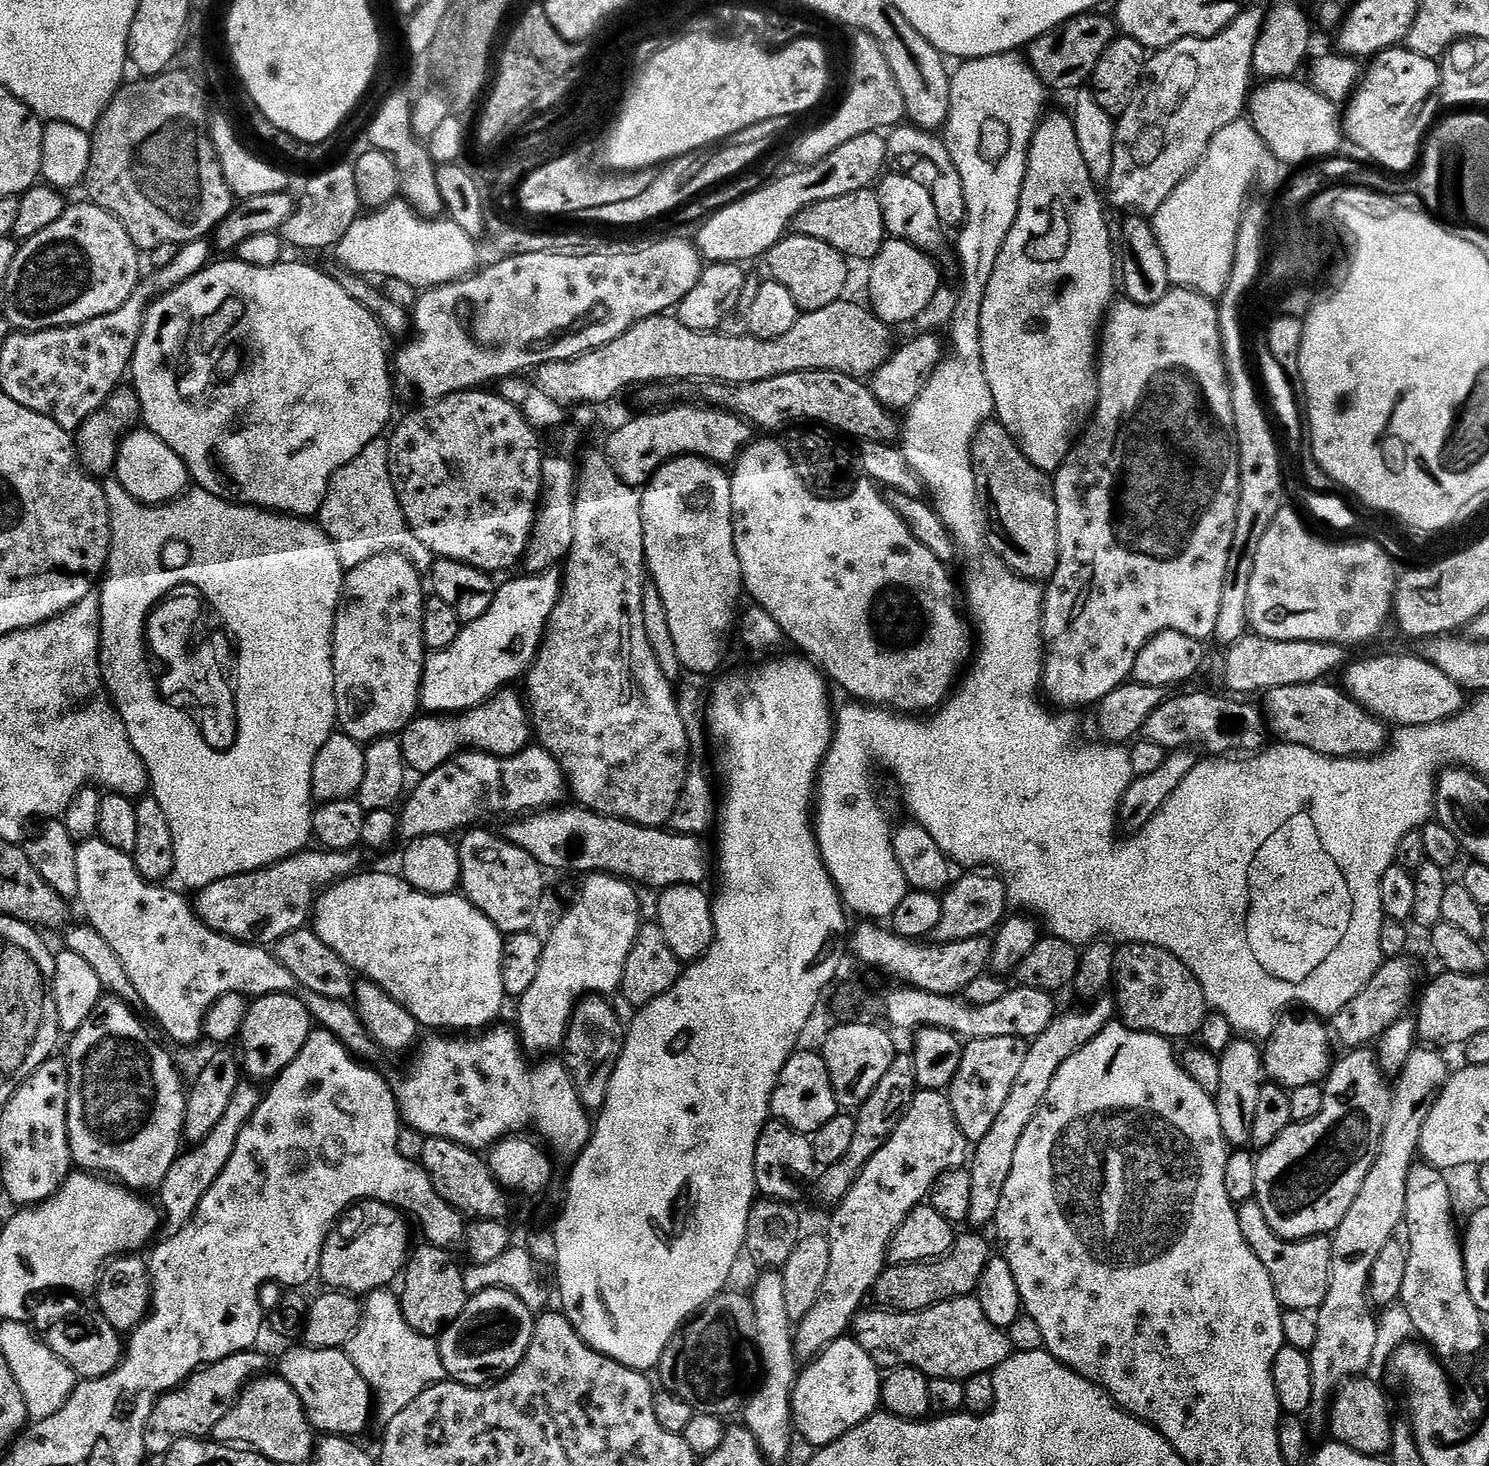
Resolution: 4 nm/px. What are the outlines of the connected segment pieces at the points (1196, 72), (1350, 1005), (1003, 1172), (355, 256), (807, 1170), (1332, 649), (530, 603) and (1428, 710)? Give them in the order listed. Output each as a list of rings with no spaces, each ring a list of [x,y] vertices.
[[[1251,6],[1245,7],[1243,11],[1241,11],[1240,16],[1238,18],[1234,18],[1234,22],[1230,22],[1230,26],[1226,26],[1226,30],[1222,30],[1218,33],[1217,36],[1191,36],[1190,38],[1182,38],[1182,42],[1174,42],[1174,46],[1170,46],[1169,48],[1159,49],[1149,59],[1148,64],[1144,67],[1144,81],[1140,83],[1140,89],[1138,90],[1138,94],[1134,98],[1134,102],[1130,102],[1130,106],[1126,110],[1126,114],[1119,119],[1116,120],[1116,146],[1114,148],[1114,170],[1112,171],[1111,177],[1107,182],[1106,191],[1108,191],[1107,199],[1110,201],[1112,199],[1112,204],[1116,208],[1121,208],[1121,213],[1124,214],[1139,214],[1145,218],[1155,217],[1156,211],[1160,209],[1162,206],[1162,202],[1166,202],[1166,198],[1170,198],[1170,194],[1174,194],[1174,190],[1179,186],[1181,182],[1183,182],[1189,174],[1193,172],[1193,170],[1200,165],[1201,160],[1204,159],[1204,155],[1206,154],[1206,150],[1210,146],[1210,142],[1214,138],[1214,134],[1218,134],[1218,130],[1222,130],[1222,126],[1230,126],[1230,122],[1234,122],[1235,120],[1241,119],[1245,115],[1246,109],[1250,104],[1250,89],[1253,87],[1252,80],[1254,81],[1254,73],[1252,70],[1252,63],[1254,62],[1254,46],[1258,42],[1258,34],[1260,33],[1260,28],[1264,24],[1265,13],[1263,11],[1259,12],[1256,8],[1251,8]]]
[[[1385,959],[1380,969],[1372,975],[1372,981],[1350,1002],[1346,1002],[1346,1006],[1342,1006],[1336,1016],[1331,1017],[1331,1035],[1339,1043],[1341,1040],[1346,1046],[1345,1049],[1355,1050],[1379,1041],[1380,1037],[1386,1034],[1386,1030],[1394,1026],[1394,1022],[1406,1015],[1411,1004],[1413,1007],[1414,997],[1417,995],[1416,968],[1406,959]]]
[[[1105,994],[1084,1006],[1081,1012],[1061,1011],[1052,1019],[1050,1026],[1042,1030],[1042,1034],[1031,1037],[1026,1050],[1026,1062],[1022,1062],[1022,1071],[1019,1072],[1014,1086],[1010,1089],[1010,1098],[1006,1098],[1006,1103],[998,1113],[994,1126],[990,1126],[990,1134],[986,1134],[986,1138],[982,1138],[975,1145],[974,1155],[970,1160],[974,1190],[970,1193],[969,1225],[985,1226],[995,1221],[998,1206],[1002,1202],[1002,1190],[1006,1190],[1006,1178],[1010,1178],[1010,1166],[1014,1166],[1014,1154],[1018,1150],[1018,1142],[1022,1142],[1022,1134],[1026,1134],[1026,1126],[1034,1122],[1034,1114],[1038,1114],[1046,1093],[1054,1082],[1054,1074],[1058,1074],[1062,1062],[1074,1058],[1074,1054],[1082,1050],[1082,1046],[1098,1038],[1098,1034],[1102,1034],[1106,1026],[1114,1023],[1117,1016],[1115,999]]]
[[[397,198],[384,208],[377,208],[357,218],[350,226],[350,230],[346,230],[346,234],[337,242],[334,255],[337,256],[336,260],[341,267],[348,268],[360,276],[367,278],[377,278],[376,276],[380,276],[379,278],[383,278],[384,280],[398,278],[401,282],[410,282],[410,286],[414,286],[417,290],[427,290],[436,288],[439,284],[452,284],[455,280],[462,280],[465,276],[473,275],[478,268],[478,265],[476,265],[476,246],[478,246],[477,241],[472,239],[466,230],[462,230],[461,226],[456,225],[451,218],[425,218],[416,212],[408,201],[403,198]]]
[[[769,1119],[758,1138],[758,1146],[754,1154],[754,1170],[756,1171],[756,1191],[761,1197],[795,1205],[811,1188],[813,1191],[818,1180],[818,1165],[814,1158],[811,1139],[803,1132],[795,1132],[791,1126],[782,1123],[781,1120]]]
[[[1249,634],[1243,636],[1237,644],[1231,645],[1227,649],[1228,657],[1224,660],[1224,684],[1232,692],[1257,692],[1257,694],[1263,694],[1270,691],[1272,688],[1278,686],[1294,686],[1295,684],[1318,684],[1329,679],[1328,676],[1331,672],[1339,673],[1341,669],[1349,663],[1350,657],[1347,656],[1345,645],[1343,644],[1327,644],[1326,642],[1310,642],[1309,640],[1265,640],[1263,636],[1257,636],[1255,634]]]
[[[549,570],[535,574],[523,574],[517,580],[508,580],[501,583],[496,589],[494,603],[482,618],[467,621],[461,627],[458,638],[446,650],[432,652],[424,662],[424,678],[420,687],[420,708],[428,714],[455,714],[468,712],[499,696],[516,679],[527,677],[532,671],[540,655],[541,645],[544,643],[548,631],[548,620],[552,611],[560,600],[562,576],[559,571]]]
[[[1423,655],[1376,656],[1373,660],[1349,663],[1343,669],[1342,688],[1367,712],[1372,712],[1389,725],[1405,724],[1419,730],[1424,724],[1440,724],[1452,716],[1459,715],[1466,707],[1465,689],[1457,686],[1438,666],[1434,666]]]

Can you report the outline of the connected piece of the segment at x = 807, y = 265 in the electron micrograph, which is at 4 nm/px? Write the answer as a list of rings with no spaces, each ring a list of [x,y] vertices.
[[[789,234],[775,244],[766,254],[768,268],[771,279],[777,280],[782,286],[786,286],[792,294],[794,300],[798,302],[801,313],[822,310],[822,306],[830,306],[835,300],[841,299],[845,295],[844,287],[848,284],[848,264],[849,261],[834,246],[826,246],[826,242],[818,242],[818,238],[806,238]]]

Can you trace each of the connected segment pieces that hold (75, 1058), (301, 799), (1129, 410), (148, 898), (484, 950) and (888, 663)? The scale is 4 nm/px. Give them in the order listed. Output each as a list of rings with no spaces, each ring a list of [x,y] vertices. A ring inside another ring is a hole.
[[[108,994],[94,1006],[90,1018],[82,1022],[82,1026],[71,1037],[72,1056],[68,1066],[68,1081],[70,1082],[70,1094],[68,1095],[68,1141],[72,1151],[72,1163],[77,1169],[93,1174],[103,1174],[108,1178],[115,1178],[125,1188],[133,1190],[148,1190],[144,1188],[159,1189],[162,1178],[170,1171],[170,1166],[174,1166],[177,1156],[181,1155],[182,1141],[184,1140],[184,1111],[186,1110],[186,1084],[180,1081],[180,1072],[176,1069],[176,1064],[172,1061],[172,1056],[156,1041],[157,1033],[147,1028],[142,1021],[136,1017],[136,1012],[131,1003],[120,1000],[118,997]]]
[[[108,478],[103,481],[104,493],[108,499],[108,505],[110,506],[110,518],[112,519],[112,545],[110,546],[110,554],[108,555],[108,566],[106,569],[106,575],[102,580],[102,588],[104,584],[104,590],[99,591],[100,598],[100,669],[104,671],[104,684],[108,688],[108,693],[112,696],[112,701],[116,704],[116,709],[120,712],[122,722],[126,726],[126,730],[130,734],[130,742],[134,746],[134,750],[138,750],[138,754],[142,758],[142,762],[146,766],[148,771],[148,778],[151,784],[150,792],[151,795],[155,796],[158,802],[162,802],[162,810],[166,810],[166,818],[170,822],[170,834],[174,834],[174,866],[176,871],[174,873],[175,879],[180,879],[185,884],[185,889],[192,888],[191,890],[199,890],[210,886],[210,882],[218,882],[222,878],[230,878],[231,876],[237,876],[243,872],[252,872],[255,868],[268,868],[272,864],[276,864],[280,860],[284,860],[288,856],[295,856],[296,853],[305,851],[309,847],[308,839],[312,840],[313,833],[313,813],[314,813],[314,797],[312,793],[312,775],[314,774],[315,759],[318,758],[319,751],[322,750],[327,740],[337,731],[338,721],[336,718],[336,671],[334,670],[334,658],[332,657],[334,632],[336,630],[336,614],[340,611],[341,603],[344,599],[344,577],[346,575],[346,569],[344,564],[340,560],[338,550],[334,546],[334,542],[330,537],[324,533],[323,528],[320,527],[319,523],[313,522],[308,518],[301,518],[298,516],[286,516],[278,512],[270,512],[266,508],[258,508],[255,506],[249,506],[247,504],[233,504],[230,500],[223,500],[218,498],[214,494],[210,494],[204,488],[193,487],[191,490],[184,493],[179,500],[173,500],[170,504],[162,504],[159,506],[149,506],[147,504],[139,504],[130,494],[126,494],[126,490],[123,486],[116,481],[115,478]],[[180,562],[188,562],[190,566],[184,570],[180,568]],[[180,580],[192,580],[192,582],[198,582],[206,592],[208,596],[220,604],[220,610],[222,614],[228,618],[228,624],[234,628],[234,632],[242,638],[242,644],[244,644],[244,664],[242,664],[242,682],[236,682],[236,684],[242,684],[242,696],[238,696],[238,714],[242,718],[242,736],[240,736],[240,742],[236,746],[236,750],[232,754],[216,754],[212,752],[210,748],[202,748],[202,738],[198,736],[198,732],[202,732],[196,724],[192,726],[188,722],[188,718],[184,714],[178,714],[176,710],[172,710],[170,706],[164,706],[158,698],[156,698],[156,692],[154,692],[154,686],[150,682],[150,678],[146,678],[146,672],[144,672],[144,662],[142,662],[142,644],[140,644],[140,634],[142,634],[142,620],[144,620],[144,612],[148,610],[148,606],[162,594],[166,592],[170,586],[178,584]]]
[[[1173,287],[1154,306],[1142,306],[1127,298],[1116,298],[1106,317],[1106,331],[1098,341],[1100,397],[1096,410],[1082,435],[1073,443],[1070,454],[1054,473],[1054,494],[1060,527],[1060,561],[1046,588],[1044,598],[1044,679],[1042,692],[1060,710],[1095,706],[1116,688],[1129,683],[1138,654],[1163,632],[1186,634],[1201,642],[1215,637],[1218,614],[1222,614],[1222,592],[1232,561],[1234,532],[1240,506],[1240,451],[1236,441],[1236,422],[1228,368],[1224,365],[1224,346],[1220,333],[1220,310],[1215,299],[1189,288]]]
[[[93,838],[84,843],[77,843],[78,850],[78,897],[84,903],[83,919],[91,924],[114,951],[122,958],[130,982],[140,995],[139,1003],[145,1004],[152,1011],[154,1019],[160,1023],[159,1031],[169,1036],[176,1044],[196,1044],[204,1036],[206,1014],[222,998],[231,992],[239,992],[249,998],[261,993],[295,993],[298,985],[294,974],[278,962],[278,958],[267,947],[258,944],[243,944],[241,940],[232,940],[228,936],[210,930],[201,922],[196,909],[183,896],[183,891],[175,892],[164,888],[163,883],[147,880],[136,869],[135,859],[129,853],[116,850],[104,840]]]
[[[363,872],[339,880],[337,884],[320,893],[314,909],[314,930],[318,938],[322,938],[322,942],[326,942],[326,946],[330,946],[330,950],[334,950],[334,954],[338,954],[338,958],[342,958],[342,962],[346,962],[353,973],[359,974],[365,980],[373,980],[375,984],[382,986],[382,990],[386,990],[386,994],[390,994],[390,998],[406,1006],[406,1010],[410,1010],[410,1014],[414,1014],[414,1018],[420,1023],[421,1029],[439,1030],[444,1034],[476,1034],[495,1025],[504,1008],[504,1000],[506,1001],[502,980],[505,937],[496,924],[490,922],[490,918],[486,918],[486,914],[479,912],[463,895],[431,896],[410,886],[399,875],[396,877],[388,872]]]
[[[757,439],[745,448],[730,472],[732,478],[732,525],[734,526],[736,553],[744,579],[743,591],[747,595],[749,592],[756,599],[753,601],[759,608],[766,614],[770,614],[770,618],[774,618],[774,622],[778,622],[781,633],[787,639],[789,636],[801,648],[799,651],[807,659],[819,665],[825,677],[835,687],[837,684],[838,687],[845,688],[857,701],[883,706],[901,714],[928,714],[939,708],[948,699],[953,689],[957,687],[966,665],[974,656],[974,636],[970,631],[969,621],[962,611],[962,600],[958,595],[957,581],[955,584],[951,574],[948,573],[951,572],[949,565],[934,558],[934,554],[918,538],[914,538],[908,524],[888,505],[885,493],[879,487],[868,488],[868,481],[866,481],[864,488],[860,488],[860,500],[856,500],[856,504],[852,504],[852,500],[848,500],[848,504],[820,504],[820,500],[812,500],[812,496],[808,496],[808,492],[804,492],[804,486],[800,484],[798,478],[796,464],[792,461],[791,451],[787,447],[784,449],[776,441],[779,439],[764,439],[768,440]]]

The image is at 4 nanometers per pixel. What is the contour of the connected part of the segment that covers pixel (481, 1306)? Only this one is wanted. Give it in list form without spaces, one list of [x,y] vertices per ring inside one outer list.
[[[491,1286],[473,1295],[461,1317],[438,1337],[444,1375],[449,1380],[471,1388],[486,1388],[509,1376],[526,1358],[534,1338],[536,1316],[510,1288]]]

